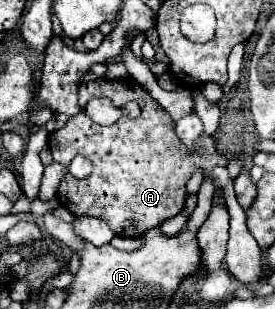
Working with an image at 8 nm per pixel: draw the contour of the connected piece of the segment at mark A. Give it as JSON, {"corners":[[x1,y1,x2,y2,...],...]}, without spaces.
{"corners":[[125,77,125,79,115,79,115,81,109,81,109,79,89,79,89,81,81,81,81,85,79,85,79,107,85,107,87,105,87,101,89,99,93,99,93,97,109,97,117,107,123,107,125,103,129,103,129,101,137,101,139,103,139,107,141,107,141,115,139,117,135,117,135,119,131,119,131,117,127,117,127,115,123,115,115,125,111,125,111,127,97,127,87,115,83,115,83,113,79,113,79,115,73,115,73,117,69,117,69,121,67,121,67,125,63,127,63,129,57,129,57,131,53,131,51,135,49,135,49,149,51,149,51,153,53,153,53,159,57,161,57,163,61,163,65,169,67,169,67,165,71,163,71,159,75,157,75,155,85,155,91,163,93,163,93,173,89,175,89,177,85,177,85,179,77,179,77,177,73,177,69,171,67,173,63,173,63,179,61,179,61,185,59,185,59,191,57,191,57,199,61,201,61,205,63,207,67,207,75,217,97,217,97,219,103,219,103,221,107,221,107,225,115,231,115,235,119,235,119,237,141,237,145,231,149,231,149,229,153,229,153,227,157,227,157,225,161,225,165,219,169,219,169,217,173,217,173,215,177,215,181,209,183,209,183,205,185,205,185,199,187,199,187,189,185,189,185,185,187,185,187,181,189,181,189,177,193,175,193,171,195,169,205,169,205,171,209,171,213,165,211,165,211,159,215,157,215,155,219,155,217,151,215,151,215,145,213,145,213,139,211,137,201,137,199,139,199,143,203,145,201,147,201,153,199,151,191,151,189,147,185,147,183,145,183,141,177,137,177,133,175,133,175,121,171,119,171,115,133,79,133,77]]}

